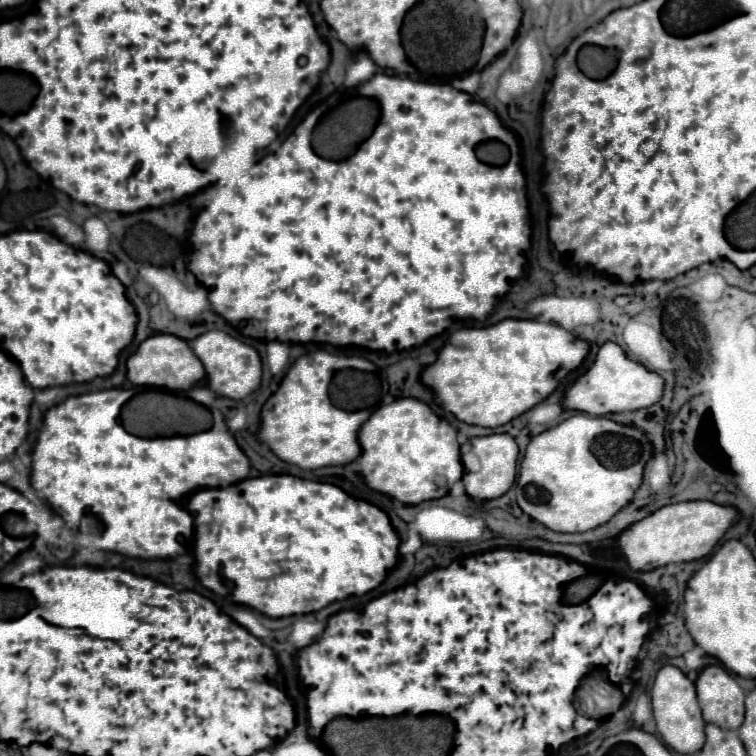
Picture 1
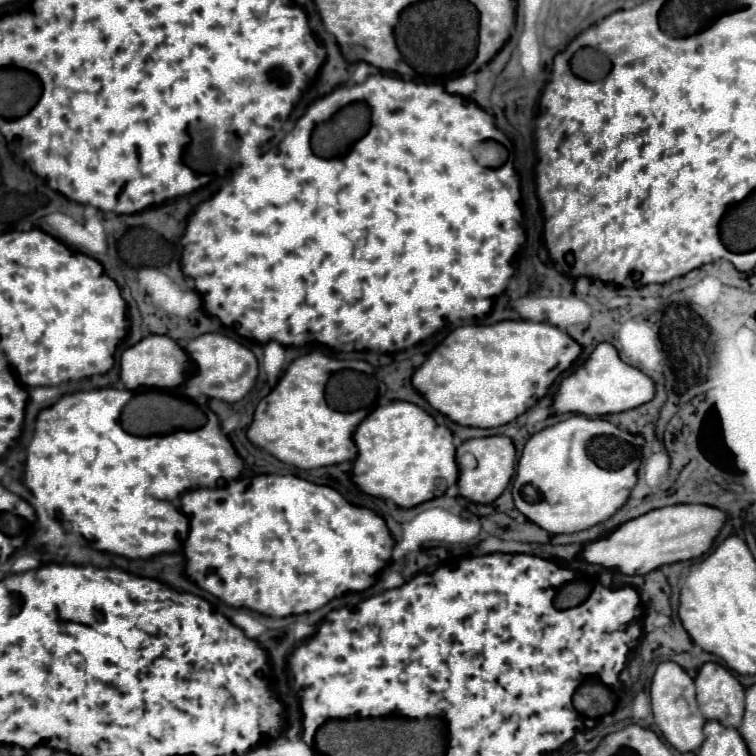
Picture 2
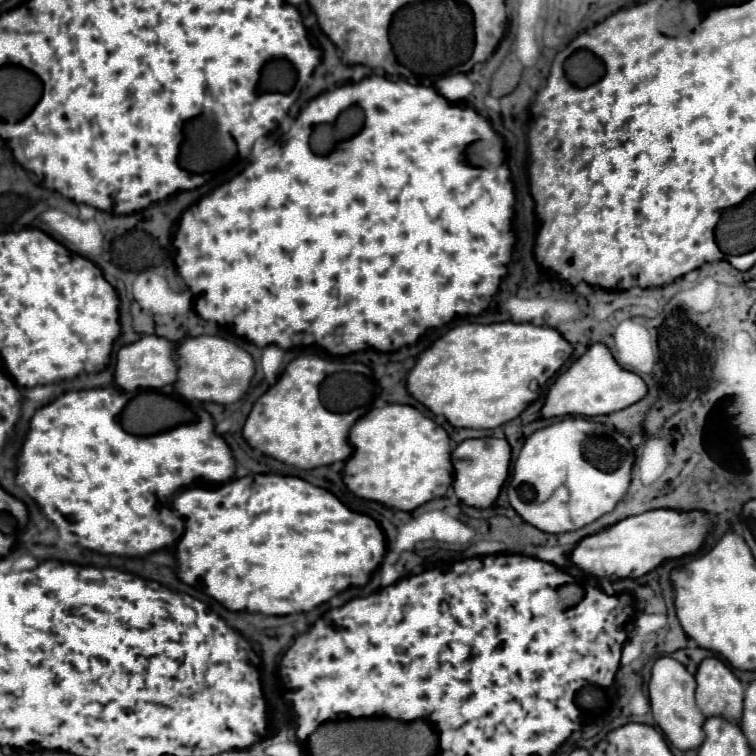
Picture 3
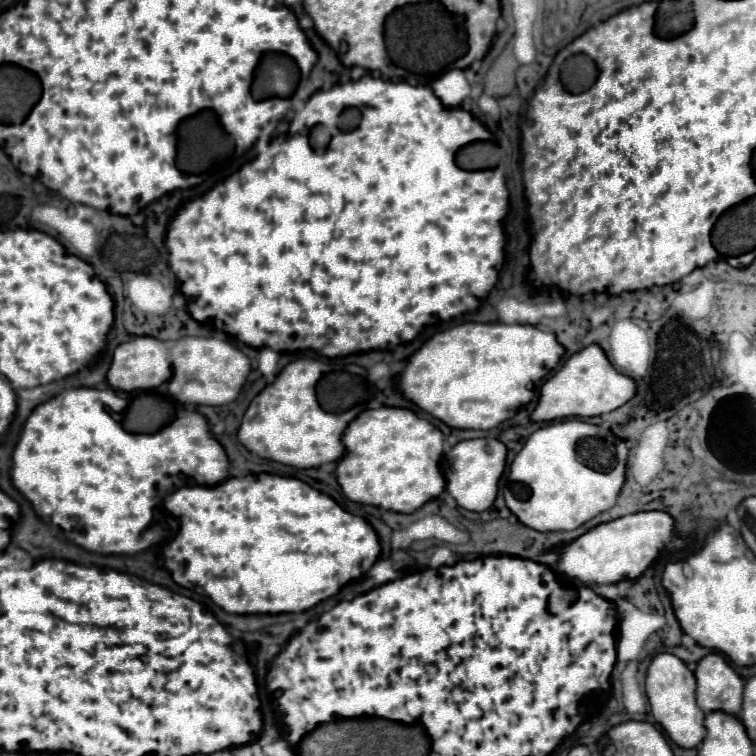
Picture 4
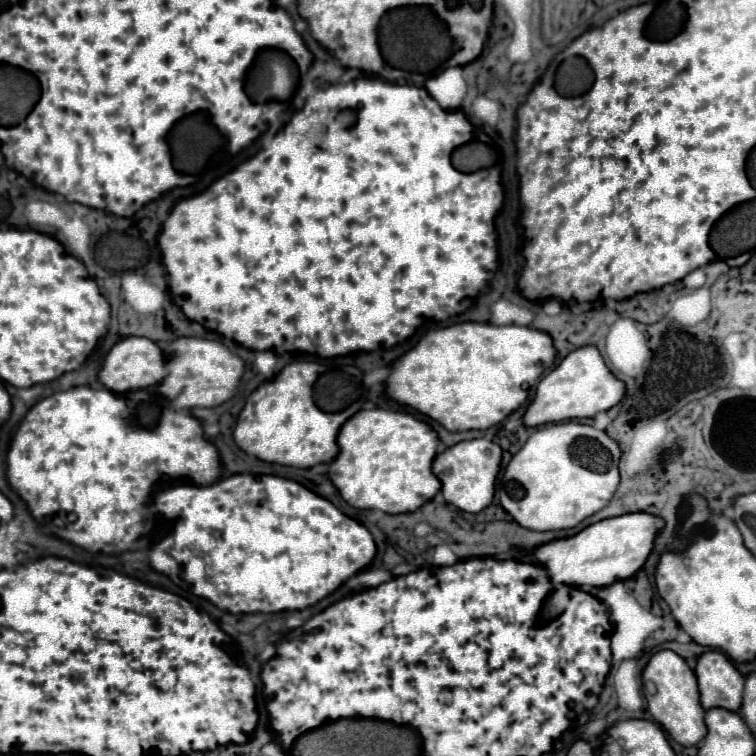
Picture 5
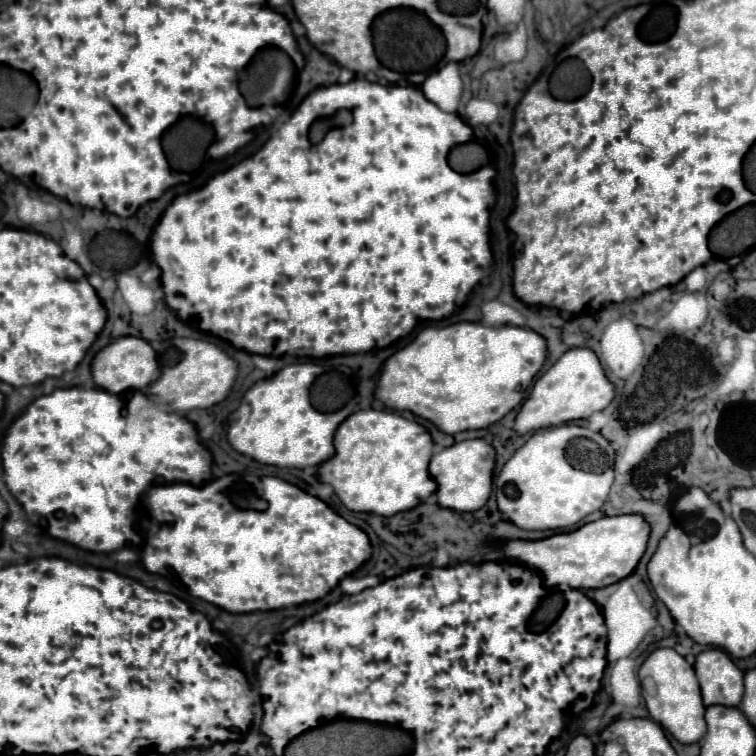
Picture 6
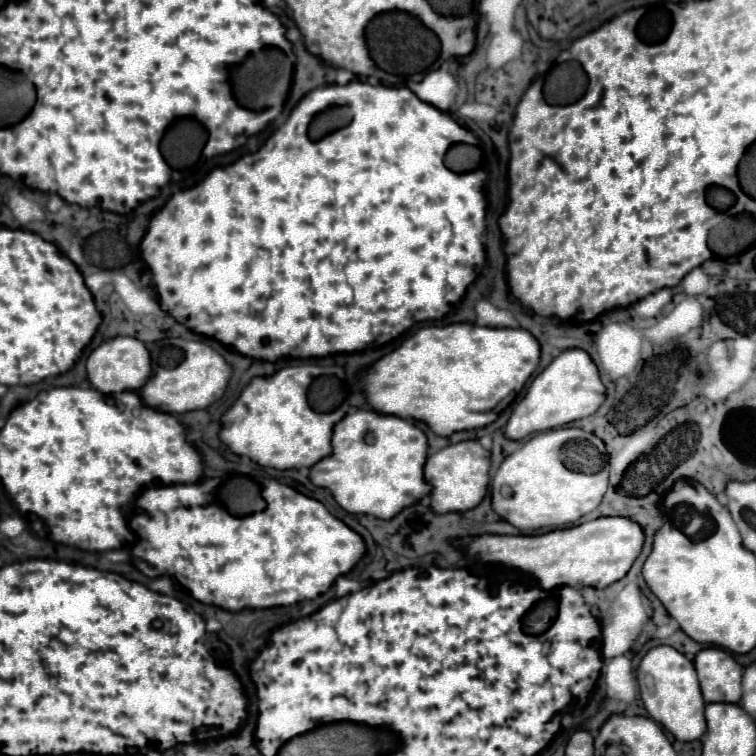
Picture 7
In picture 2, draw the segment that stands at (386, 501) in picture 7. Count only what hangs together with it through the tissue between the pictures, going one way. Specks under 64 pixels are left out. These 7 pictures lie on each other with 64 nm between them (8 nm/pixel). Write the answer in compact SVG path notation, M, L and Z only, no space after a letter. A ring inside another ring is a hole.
M390 402L376 408L354 434L358 458L354 460L354 482L366 494L392 500L402 508L412 508L442 496L458 480L456 446L452 432L438 424L424 408L412 402Z

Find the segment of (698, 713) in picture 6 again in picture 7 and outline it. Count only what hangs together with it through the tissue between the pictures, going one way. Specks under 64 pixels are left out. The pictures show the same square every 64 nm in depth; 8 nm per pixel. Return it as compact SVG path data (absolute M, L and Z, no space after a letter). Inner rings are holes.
M656 646L652 648L638 666L638 682L640 696L650 718L662 724L670 734L674 734L680 742L694 742L706 732L704 724L704 698L698 686L694 664L674 650L672 646Z

